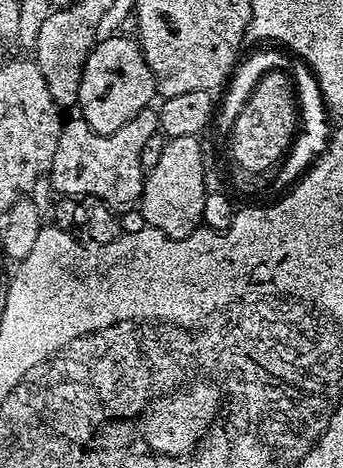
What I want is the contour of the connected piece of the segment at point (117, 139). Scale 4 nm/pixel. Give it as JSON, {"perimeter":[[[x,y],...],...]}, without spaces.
{"perimeter":[[[151,108],[137,112],[129,124],[112,134],[93,132],[84,118],[74,117],[64,121],[57,152],[53,152],[49,177],[54,193],[69,198],[96,198],[116,212],[132,209],[143,194],[141,148],[145,148],[149,136],[160,133],[158,113]]]}

